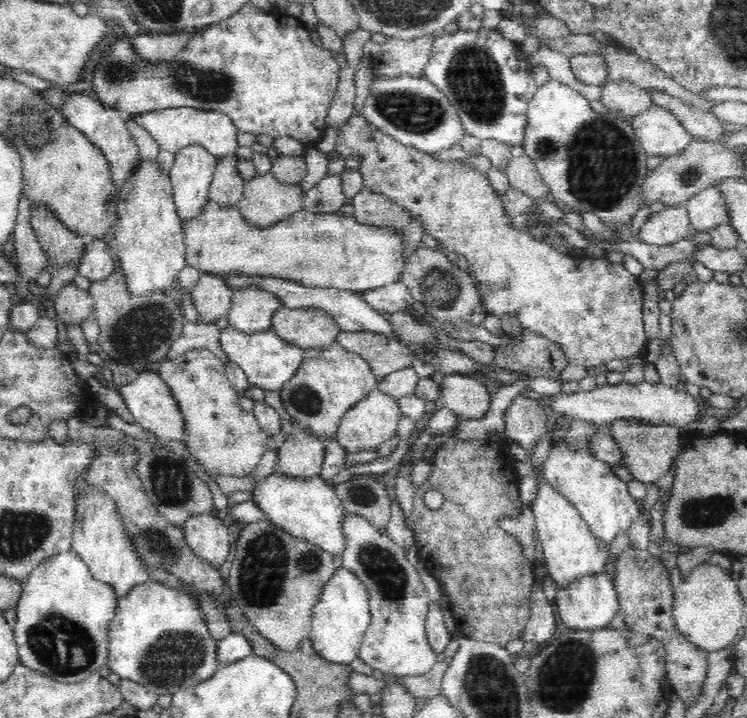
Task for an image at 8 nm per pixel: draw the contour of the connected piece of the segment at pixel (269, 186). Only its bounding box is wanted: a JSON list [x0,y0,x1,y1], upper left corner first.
[240,171,307,225]

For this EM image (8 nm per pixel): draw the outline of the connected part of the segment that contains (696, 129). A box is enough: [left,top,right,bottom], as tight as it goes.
[653,94,723,138]

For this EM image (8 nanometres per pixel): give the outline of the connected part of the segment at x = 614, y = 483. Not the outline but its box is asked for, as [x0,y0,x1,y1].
[544,436,639,543]

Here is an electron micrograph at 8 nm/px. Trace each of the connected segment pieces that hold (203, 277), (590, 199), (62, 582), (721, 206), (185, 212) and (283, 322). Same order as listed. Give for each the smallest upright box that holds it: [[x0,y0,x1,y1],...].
[[191,273,234,322],[523,74,650,228],[15,548,118,681],[686,186,731,232],[170,141,216,218],[272,305,342,349]]

